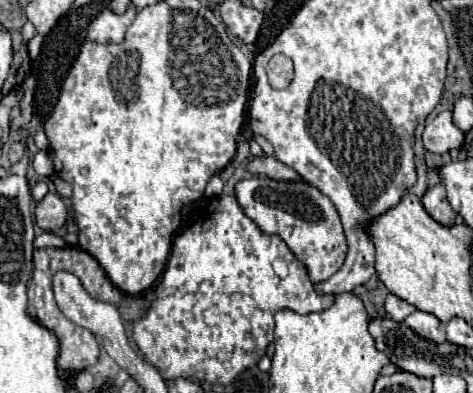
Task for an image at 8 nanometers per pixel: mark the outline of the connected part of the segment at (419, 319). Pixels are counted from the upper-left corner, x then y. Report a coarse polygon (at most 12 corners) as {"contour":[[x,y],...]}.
{"contour":[[415,310],[405,324],[429,342],[445,342],[437,316]]}

